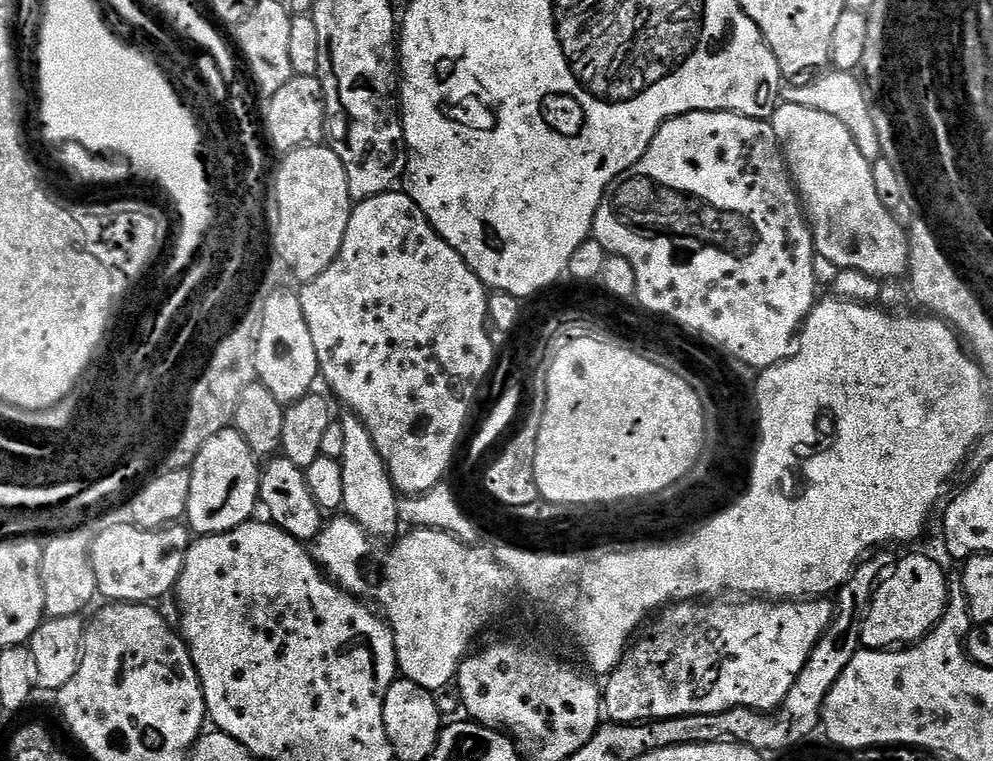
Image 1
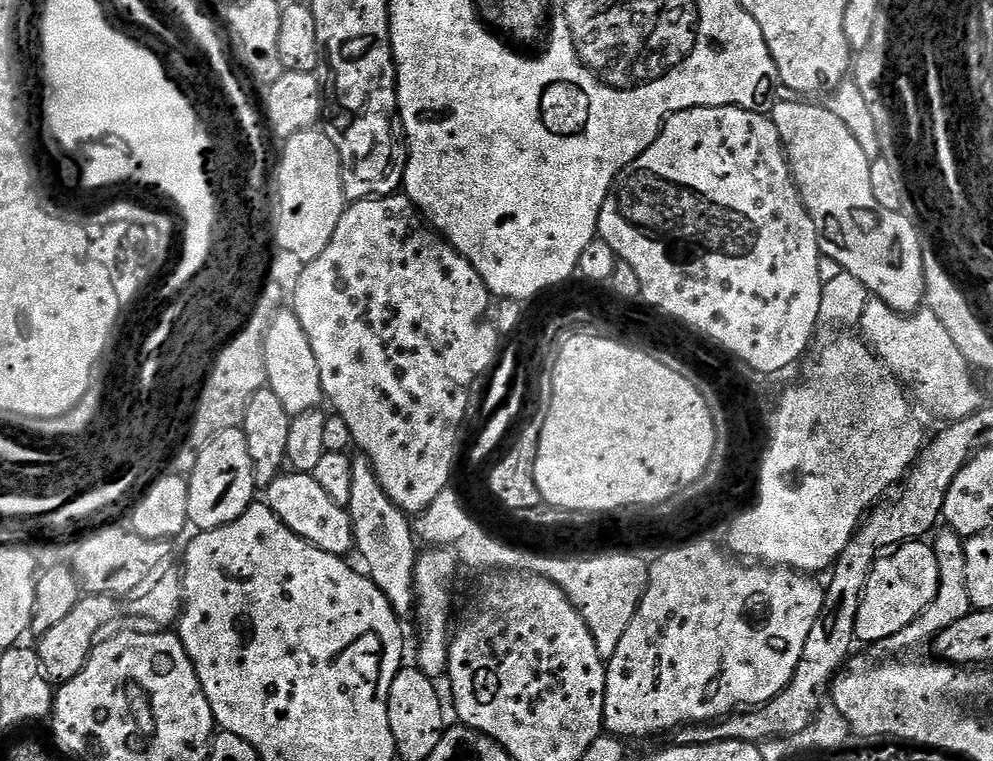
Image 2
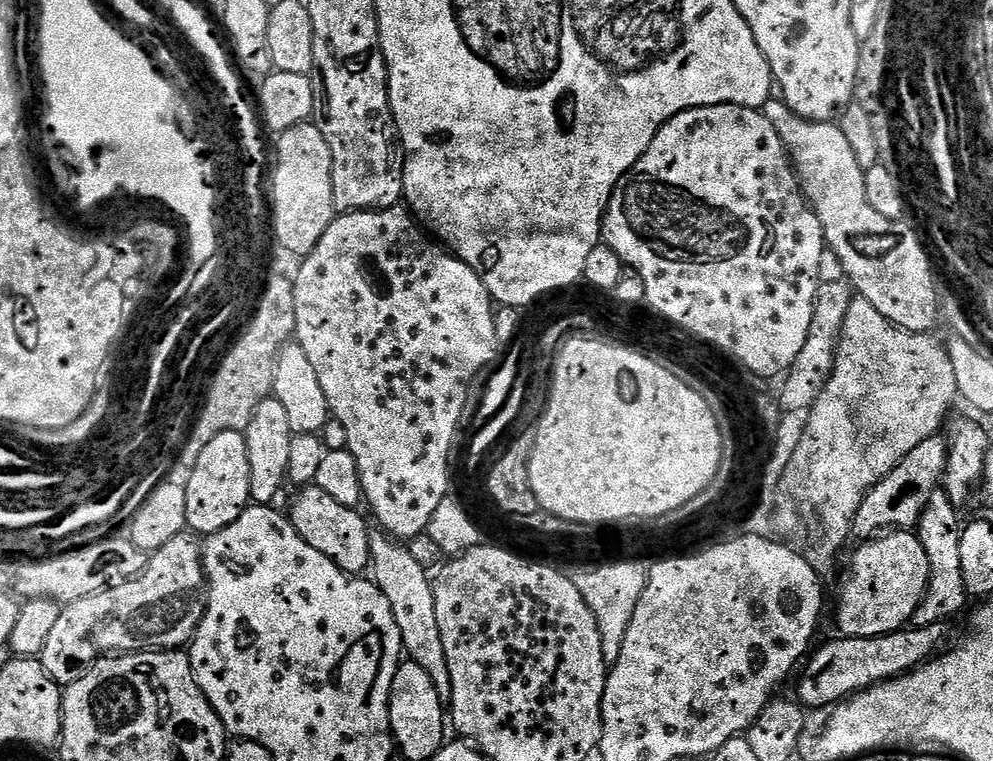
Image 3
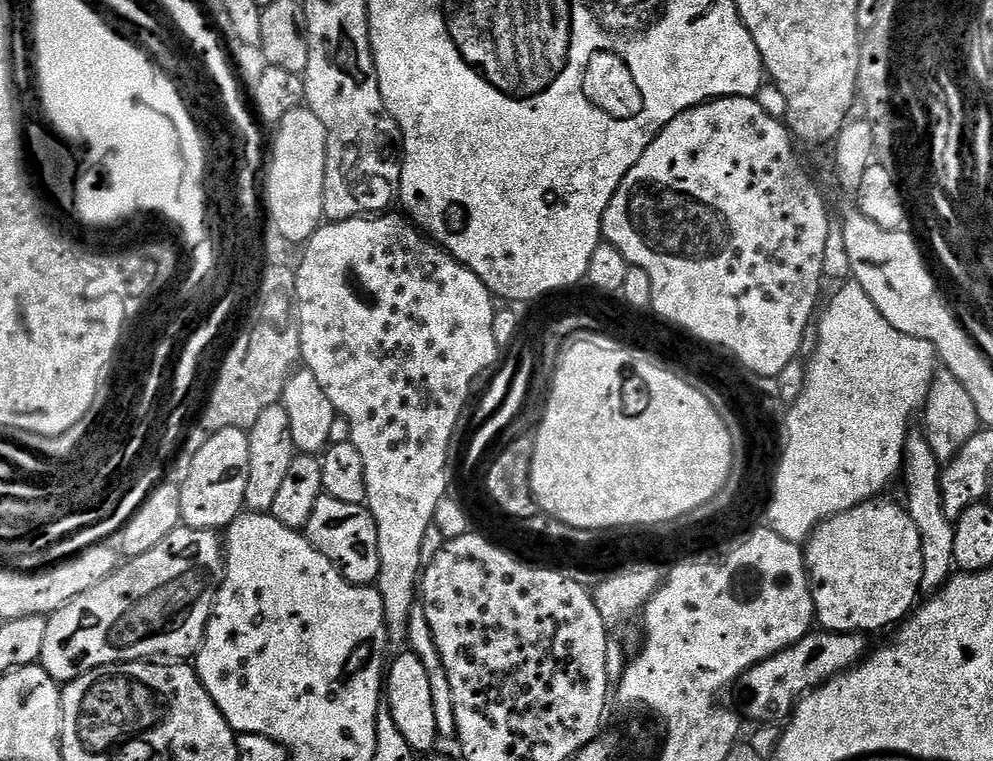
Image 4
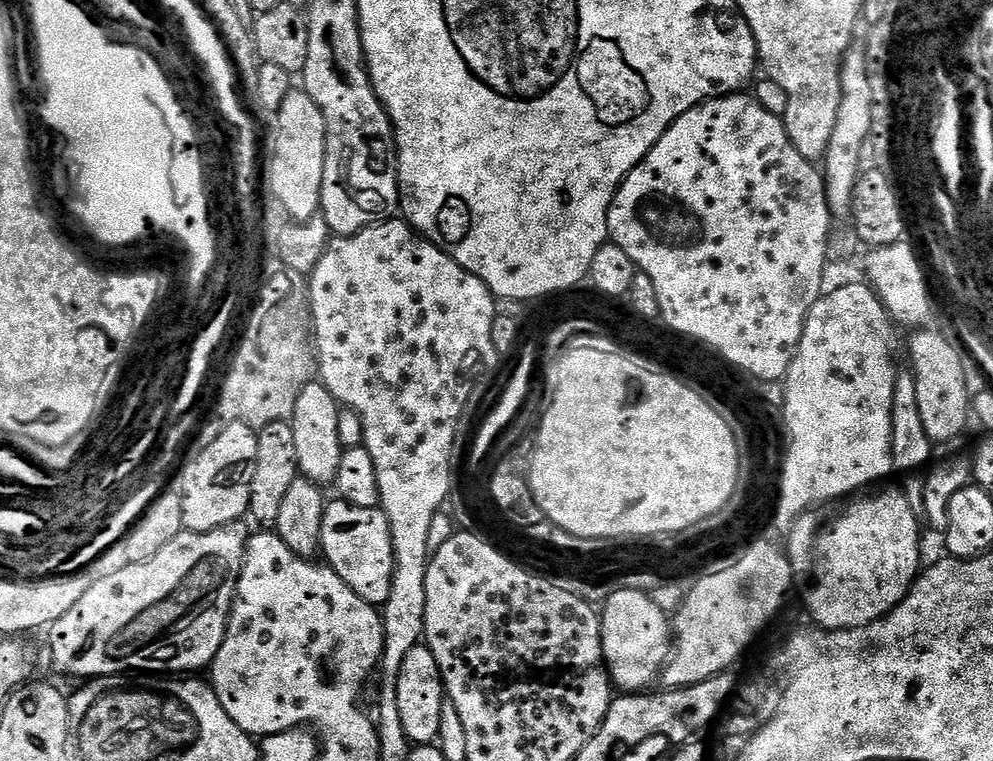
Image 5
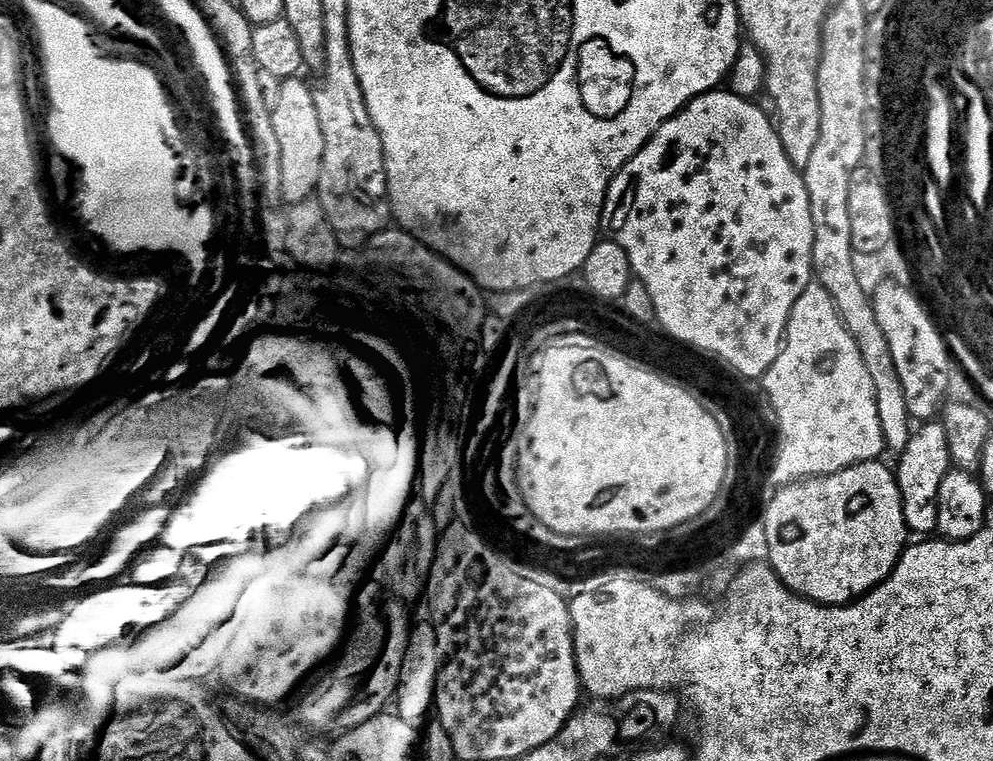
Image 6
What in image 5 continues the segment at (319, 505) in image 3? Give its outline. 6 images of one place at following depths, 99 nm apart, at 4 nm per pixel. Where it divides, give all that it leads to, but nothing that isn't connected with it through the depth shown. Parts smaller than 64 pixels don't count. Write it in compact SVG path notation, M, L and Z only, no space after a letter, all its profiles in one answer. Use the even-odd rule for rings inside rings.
M332 498L325 503L322 514L322 534L320 535L320 552L329 568L332 568L354 594L358 594L367 604L382 606L390 592L394 572L394 546L390 538L390 522L379 506L367 508L354 506L339 498Z

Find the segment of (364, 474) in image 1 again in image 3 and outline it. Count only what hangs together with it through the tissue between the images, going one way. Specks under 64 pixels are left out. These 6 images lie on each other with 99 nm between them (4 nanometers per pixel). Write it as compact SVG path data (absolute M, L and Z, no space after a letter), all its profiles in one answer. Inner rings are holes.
M383 530L373 531L370 535L371 579L386 594L390 610L394 610L394 622L402 630L402 642L407 659L413 660L434 682L438 698L445 702L452 699L450 686L450 666L446 666L446 649L442 646L442 633L438 631L438 614L434 614L434 590L430 572L418 564L411 554L407 543L388 535Z

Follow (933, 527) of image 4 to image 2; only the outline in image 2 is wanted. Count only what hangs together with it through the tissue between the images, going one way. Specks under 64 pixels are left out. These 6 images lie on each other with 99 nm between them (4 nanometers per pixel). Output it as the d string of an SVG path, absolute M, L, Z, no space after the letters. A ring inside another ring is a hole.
M944 530L937 540L934 540L936 557L938 558L938 594L926 610L906 630L898 630L886 642L886 648L892 652L904 652L907 648L916 648L919 644L935 641L937 634L946 630L948 626L954 626L958 618L966 618L974 609L970 602L970 590L966 590L966 554L964 553L964 540L958 533Z

